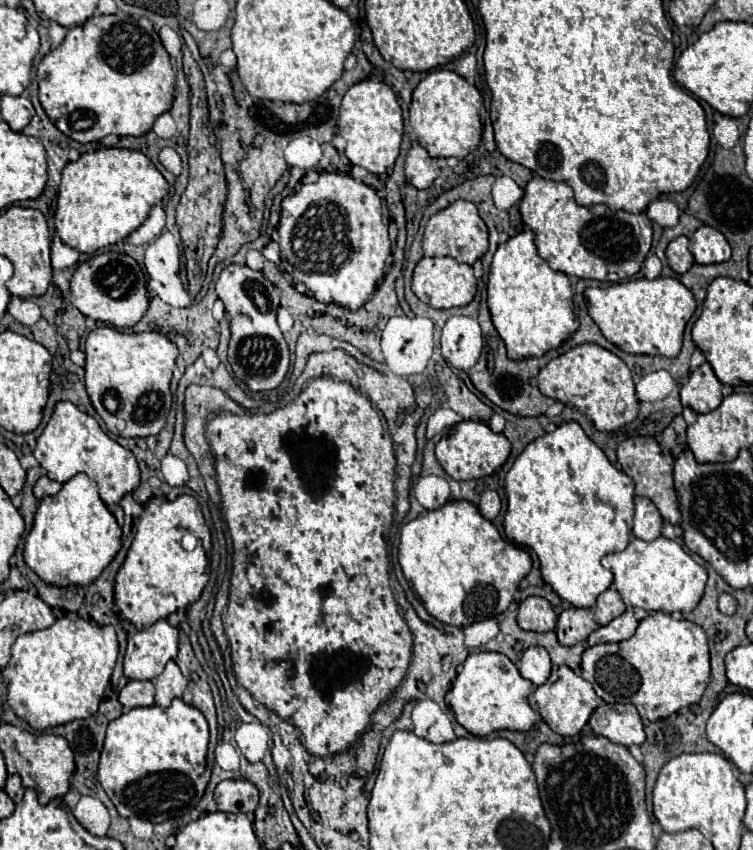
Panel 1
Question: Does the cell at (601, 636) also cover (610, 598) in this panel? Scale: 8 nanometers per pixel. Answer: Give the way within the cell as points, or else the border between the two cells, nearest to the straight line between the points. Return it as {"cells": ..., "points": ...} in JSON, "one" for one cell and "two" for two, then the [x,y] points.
{"cells":"two","points":[[599,626],[609,624],[627,609]]}

